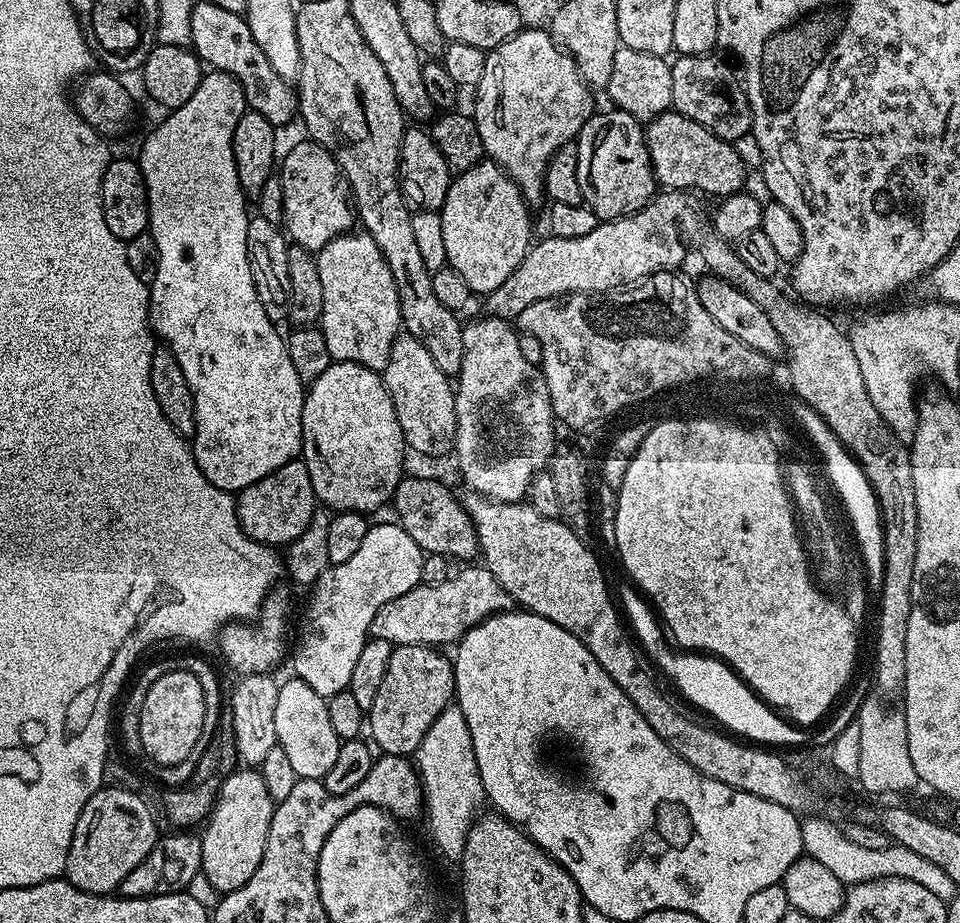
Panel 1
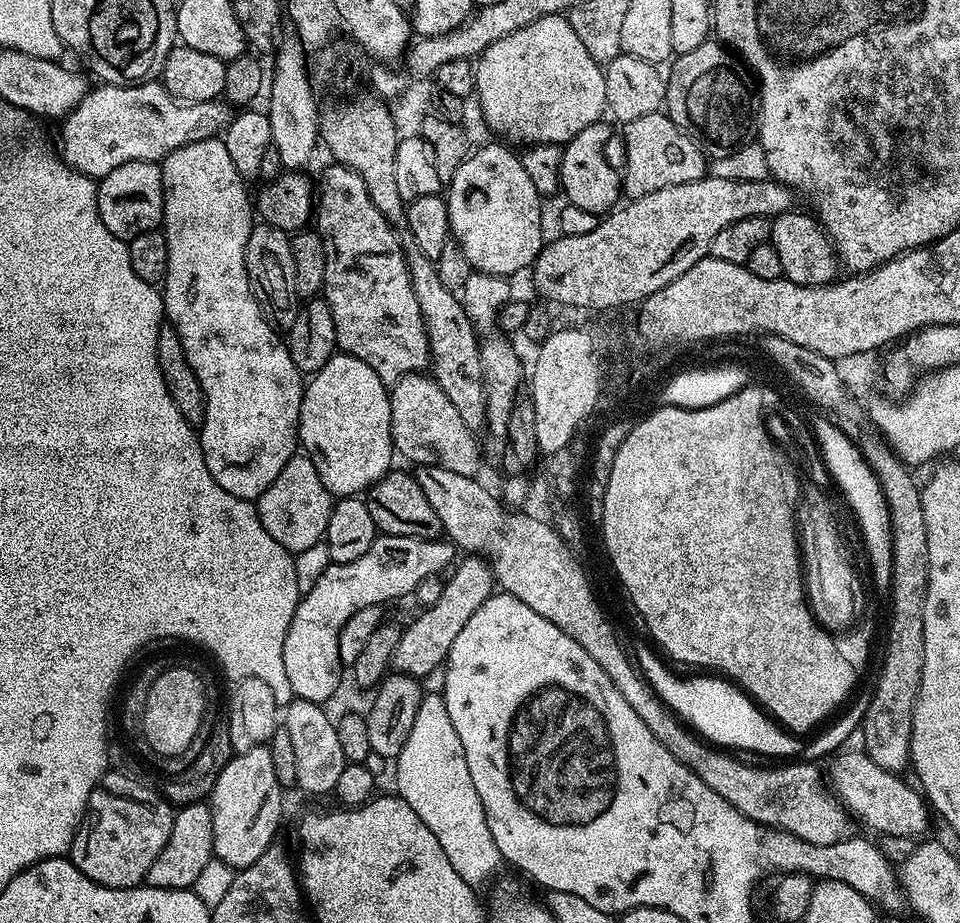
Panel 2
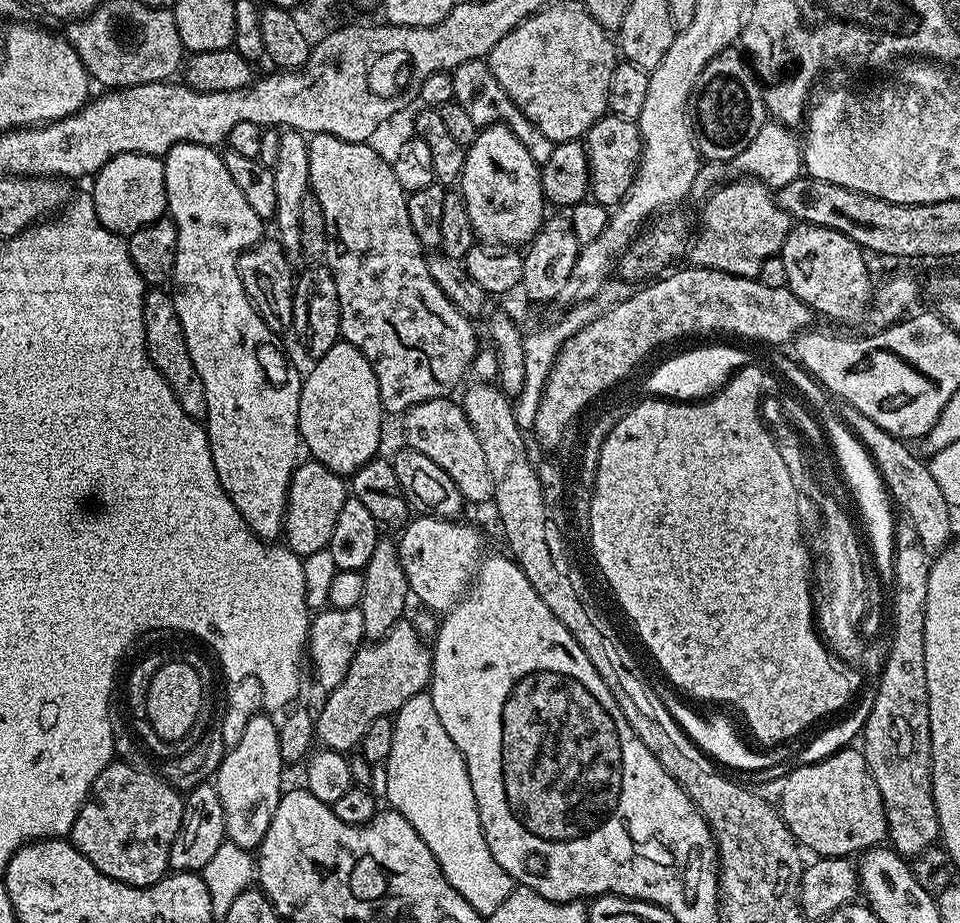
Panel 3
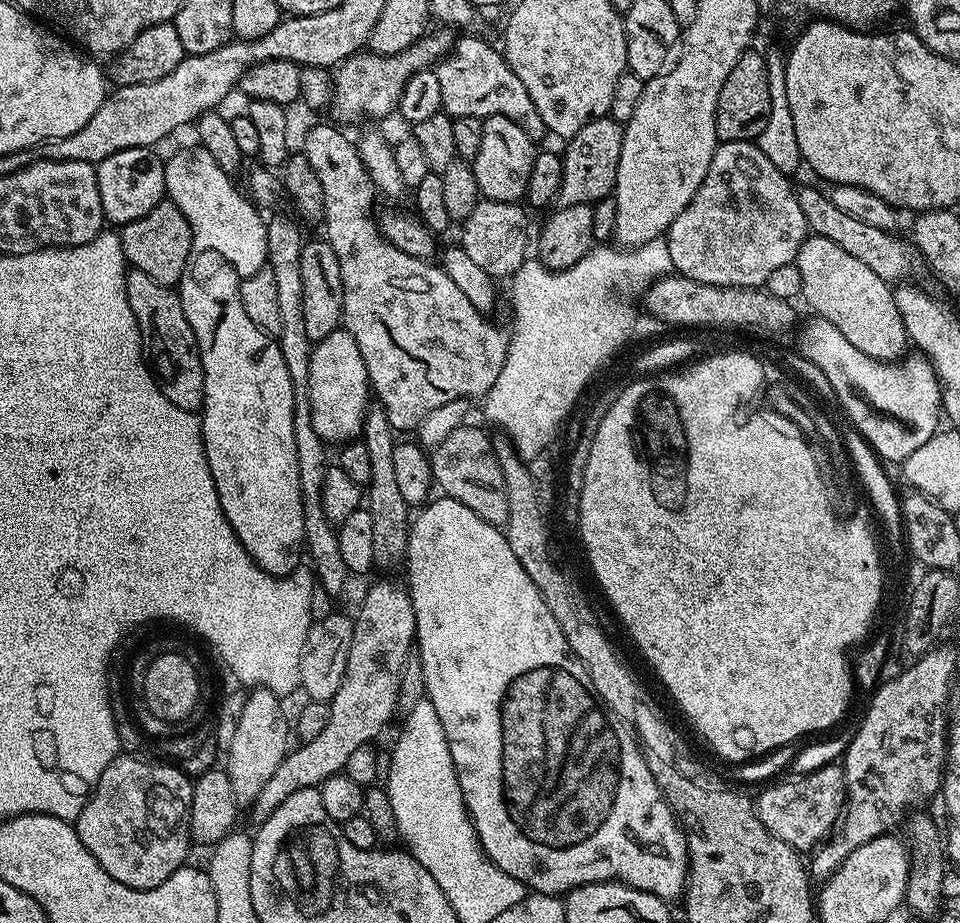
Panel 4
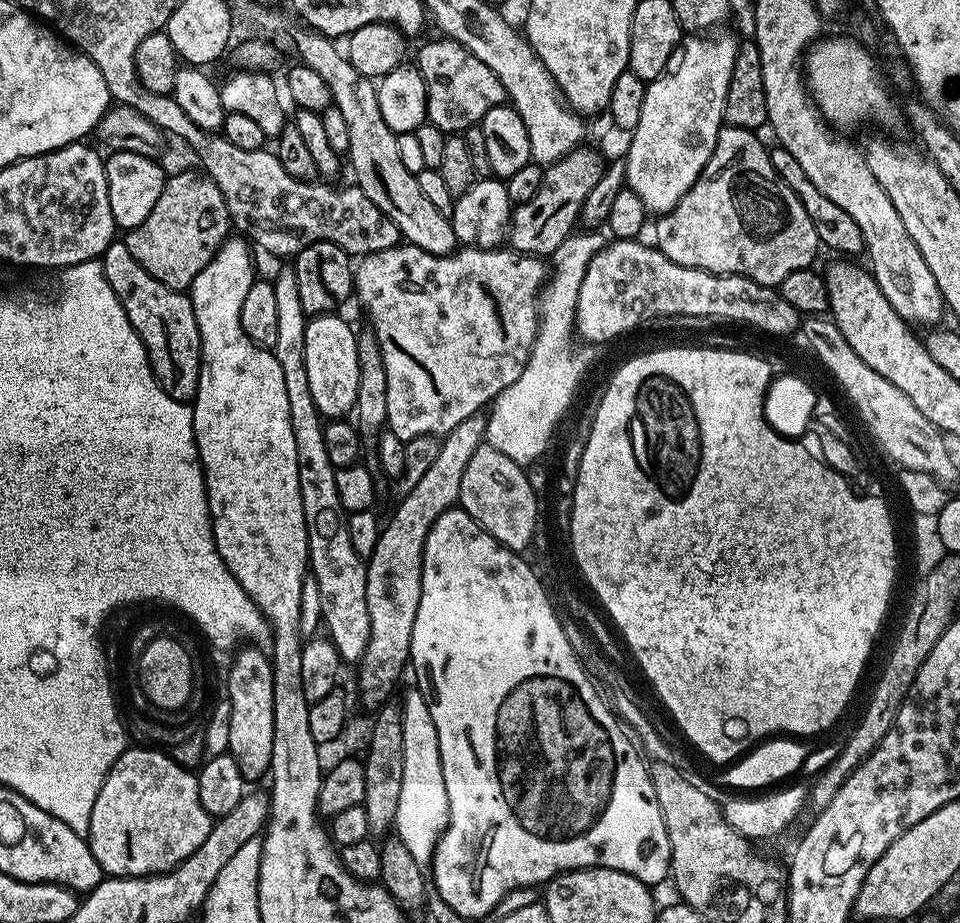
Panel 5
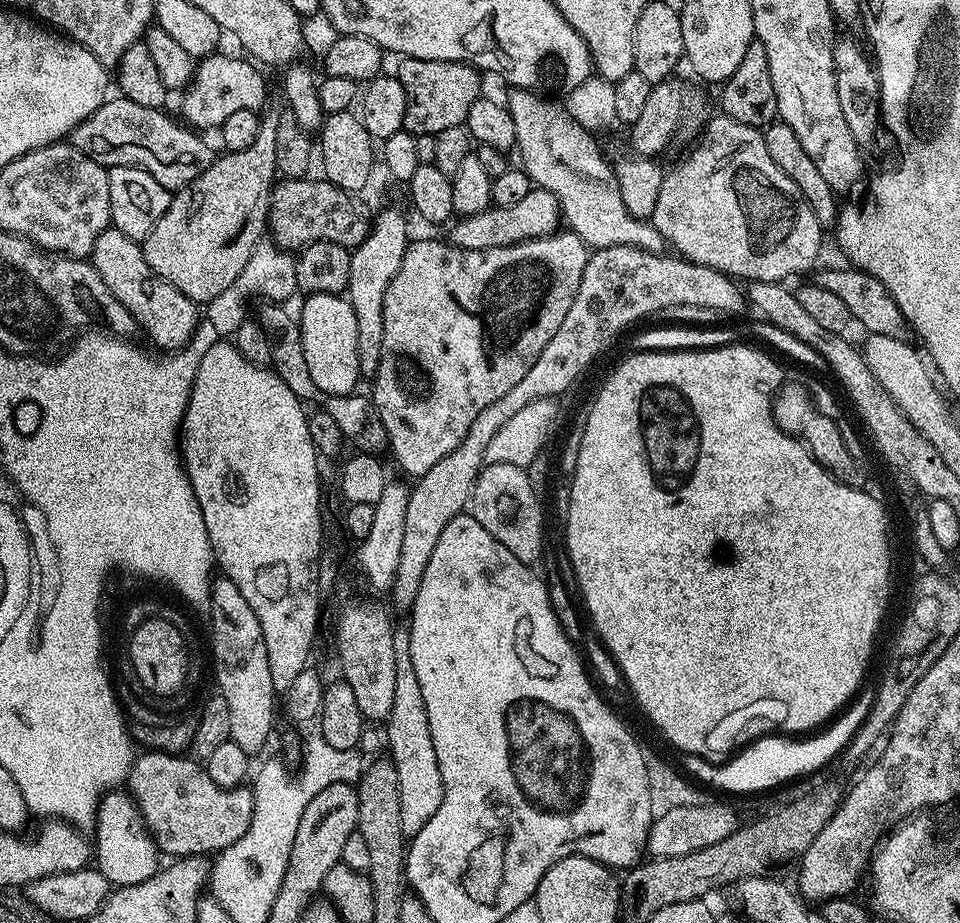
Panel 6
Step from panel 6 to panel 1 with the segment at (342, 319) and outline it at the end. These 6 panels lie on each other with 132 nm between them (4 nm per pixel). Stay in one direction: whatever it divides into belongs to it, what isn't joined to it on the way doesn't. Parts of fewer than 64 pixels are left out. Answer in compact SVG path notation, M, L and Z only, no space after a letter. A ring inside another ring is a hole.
M333 362L329 368L322 370L322 374L318 374L314 383L307 385L302 406L302 438L302 459L306 470L310 470L316 499L325 509L372 514L375 508L391 501L405 475L406 445L402 426L398 426L398 414L394 414L394 402L381 373L371 372L361 364Z

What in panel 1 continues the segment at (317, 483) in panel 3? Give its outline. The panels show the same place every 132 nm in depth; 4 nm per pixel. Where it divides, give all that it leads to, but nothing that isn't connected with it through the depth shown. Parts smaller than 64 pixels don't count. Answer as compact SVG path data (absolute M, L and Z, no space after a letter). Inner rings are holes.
M300 458L286 462L286 466L254 482L254 486L246 486L236 496L236 513L242 530L254 538L254 542L269 546L292 544L310 526L312 516L317 511L314 482L310 482L310 470L306 470L303 459Z

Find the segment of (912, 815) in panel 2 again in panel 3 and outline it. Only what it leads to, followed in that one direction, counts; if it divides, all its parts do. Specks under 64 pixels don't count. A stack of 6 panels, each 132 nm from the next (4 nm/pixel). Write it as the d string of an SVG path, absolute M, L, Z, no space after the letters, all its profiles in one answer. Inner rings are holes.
M849 746L836 752L833 756L813 764L800 764L784 780L784 789L780 792L780 804L778 811L786 822L786 826L794 834L796 843L801 849L808 848L817 857L839 856L841 858L851 857L851 852L863 854L870 848L883 845L888 834L888 823L884 813L882 794L878 790L878 782L868 769L868 763L863 751Z

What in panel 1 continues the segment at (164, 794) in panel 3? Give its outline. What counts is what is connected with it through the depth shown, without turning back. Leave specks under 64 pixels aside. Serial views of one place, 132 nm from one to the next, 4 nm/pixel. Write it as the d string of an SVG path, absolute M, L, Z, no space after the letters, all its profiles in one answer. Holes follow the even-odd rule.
M101 786L82 806L64 867L64 876L78 890L95 896L115 893L130 870L150 854L158 839L156 816L142 797L126 788Z

